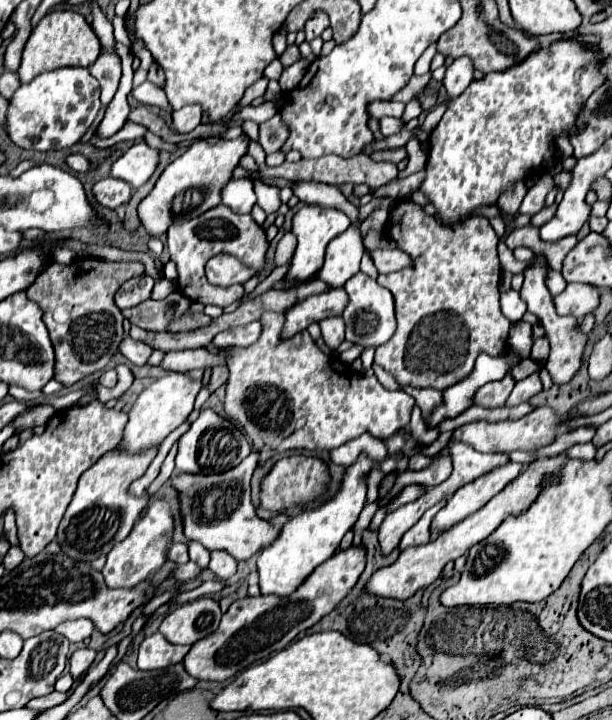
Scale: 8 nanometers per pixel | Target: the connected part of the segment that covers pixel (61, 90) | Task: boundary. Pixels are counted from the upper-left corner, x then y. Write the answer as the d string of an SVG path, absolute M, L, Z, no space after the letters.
M52 70L50 74L40 74L34 78L34 82L20 84L20 88L12 94L8 100L8 112L6 112L6 132L10 140L24 148L24 150L36 150L36 152L46 152L46 150L62 150L68 146L74 146L88 126L94 122L98 110L102 108L100 102L100 90L98 90L98 80L92 78L88 70Z

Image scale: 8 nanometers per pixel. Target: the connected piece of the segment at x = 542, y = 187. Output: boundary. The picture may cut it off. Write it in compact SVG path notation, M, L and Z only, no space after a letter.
M542 176L540 182L534 188L530 188L528 194L524 196L522 206L520 206L520 214L534 216L538 210L542 210L544 208L544 198L552 190L552 186L554 186L554 180L550 176Z

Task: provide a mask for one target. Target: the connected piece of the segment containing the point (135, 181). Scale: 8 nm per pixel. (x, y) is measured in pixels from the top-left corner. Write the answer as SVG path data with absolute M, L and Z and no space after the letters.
M140 140L112 164L112 176L138 188L154 174L158 166L158 156L158 148L152 148L144 140Z

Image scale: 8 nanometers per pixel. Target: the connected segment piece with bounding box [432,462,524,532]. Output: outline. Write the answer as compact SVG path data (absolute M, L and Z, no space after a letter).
M508 462L504 466L490 470L478 480L462 486L454 496L450 496L448 504L436 514L432 522L432 532L444 532L446 528L454 526L456 522L462 522L464 518L480 510L490 498L494 498L500 490L504 490L508 482L518 478L522 470L524 470L522 464Z

